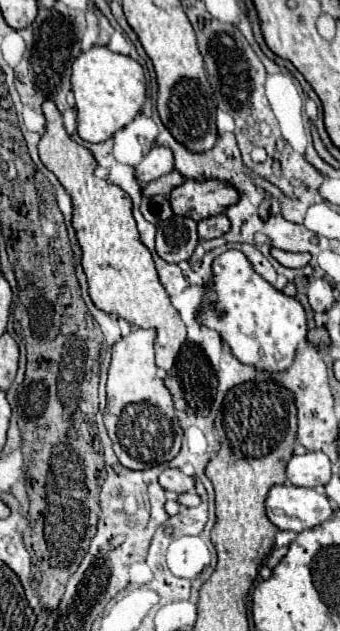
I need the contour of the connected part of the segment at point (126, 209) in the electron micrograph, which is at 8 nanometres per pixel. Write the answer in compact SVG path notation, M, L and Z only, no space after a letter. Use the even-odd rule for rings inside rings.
M45 101L43 115L47 119L47 127L39 141L39 157L43 165L55 173L73 201L73 229L81 247L81 265L87 275L89 297L97 309L109 315L117 315L141 329L153 327L157 331L155 363L159 369L169 371L187 331L179 313L171 305L165 287L157 279L151 253L139 241L135 219L131 215L131 199L117 185L111 185L105 179L97 179L93 175L93 155L67 135L55 103Z

